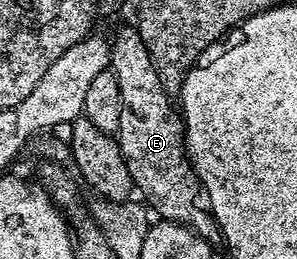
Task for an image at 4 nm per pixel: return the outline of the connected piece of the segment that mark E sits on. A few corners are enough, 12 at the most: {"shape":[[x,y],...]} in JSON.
{"shape":[[137,25],[110,42],[116,137],[159,219],[213,239],[186,128]]}

